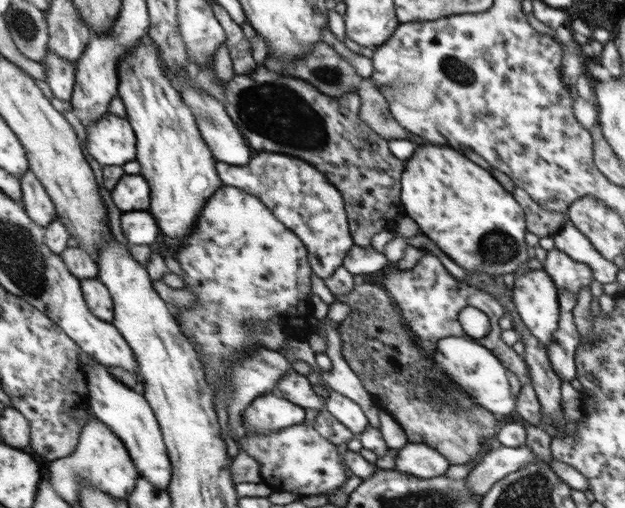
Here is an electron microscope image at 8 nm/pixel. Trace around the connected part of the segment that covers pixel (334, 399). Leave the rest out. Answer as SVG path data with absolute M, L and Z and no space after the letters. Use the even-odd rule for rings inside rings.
M330 390L325 407L355 437L360 435L369 426L368 418L365 416L362 408L337 391Z

